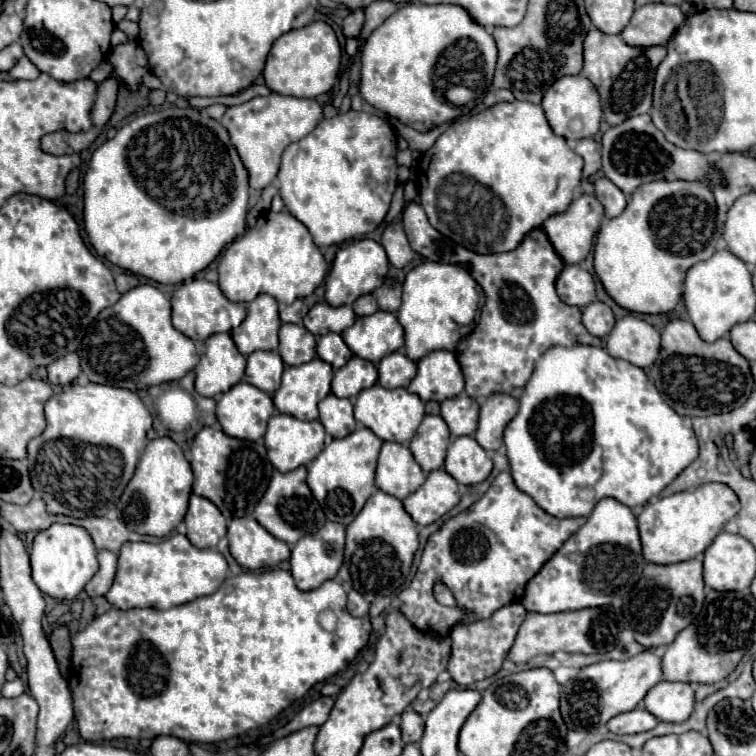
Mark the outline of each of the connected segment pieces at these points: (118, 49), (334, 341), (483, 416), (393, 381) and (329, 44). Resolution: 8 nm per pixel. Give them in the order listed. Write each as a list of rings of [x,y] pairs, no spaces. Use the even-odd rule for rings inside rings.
[[[136,41],[112,47],[110,53],[108,53],[108,61],[112,63],[114,73],[120,79],[124,79],[124,83],[130,89],[136,89],[140,85],[142,75],[150,73],[146,53],[144,53],[144,49]]]
[[[328,333],[328,335],[318,337],[316,351],[318,351],[318,357],[324,359],[326,363],[330,363],[334,369],[344,367],[344,363],[352,357],[352,351],[344,343],[342,335],[338,335],[338,333]]]
[[[490,395],[482,405],[480,405],[480,421],[478,429],[474,433],[474,439],[486,449],[486,451],[496,451],[500,449],[502,443],[502,433],[508,421],[518,413],[518,401],[510,395]]]
[[[394,351],[380,361],[378,373],[378,383],[382,387],[408,387],[408,383],[416,377],[416,363],[408,359],[404,351]]]
[[[312,21],[310,25],[284,33],[272,45],[272,51],[264,67],[264,83],[280,95],[314,99],[332,89],[340,73],[340,61],[342,49],[334,29],[326,21]]]

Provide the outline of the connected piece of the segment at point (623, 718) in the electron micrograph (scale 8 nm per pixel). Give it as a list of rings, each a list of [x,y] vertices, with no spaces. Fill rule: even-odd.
[[[634,709],[622,715],[616,715],[608,721],[608,729],[616,735],[626,735],[626,733],[642,733],[650,731],[658,725],[658,719],[646,711],[646,709]]]

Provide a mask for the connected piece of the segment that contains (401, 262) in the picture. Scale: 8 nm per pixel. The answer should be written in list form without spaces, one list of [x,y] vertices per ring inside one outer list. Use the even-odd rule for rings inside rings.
[[[400,221],[386,225],[386,229],[382,233],[382,247],[386,249],[390,263],[398,269],[406,267],[414,257],[414,251],[406,239],[406,233],[404,233],[404,227]]]

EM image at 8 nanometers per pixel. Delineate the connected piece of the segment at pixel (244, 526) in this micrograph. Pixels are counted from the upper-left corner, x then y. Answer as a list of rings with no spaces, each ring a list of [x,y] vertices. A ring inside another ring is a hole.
[[[232,519],[228,525],[232,557],[246,569],[276,567],[290,557],[290,545],[272,537],[256,519]]]

